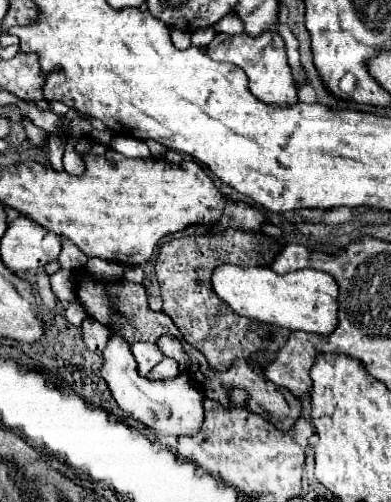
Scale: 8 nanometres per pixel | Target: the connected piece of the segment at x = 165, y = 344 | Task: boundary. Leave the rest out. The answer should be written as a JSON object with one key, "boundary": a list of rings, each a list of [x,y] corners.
{"boundary":[[[163,335],[163,337],[159,337],[157,345],[159,345],[159,349],[161,349],[161,353],[163,353],[165,357],[173,357],[173,359],[179,363],[179,371],[181,371],[181,373],[185,373],[185,371],[189,369],[191,359],[189,359],[189,355],[183,351],[183,345],[179,343],[179,339],[175,339],[175,337],[171,337],[171,335]]]}

